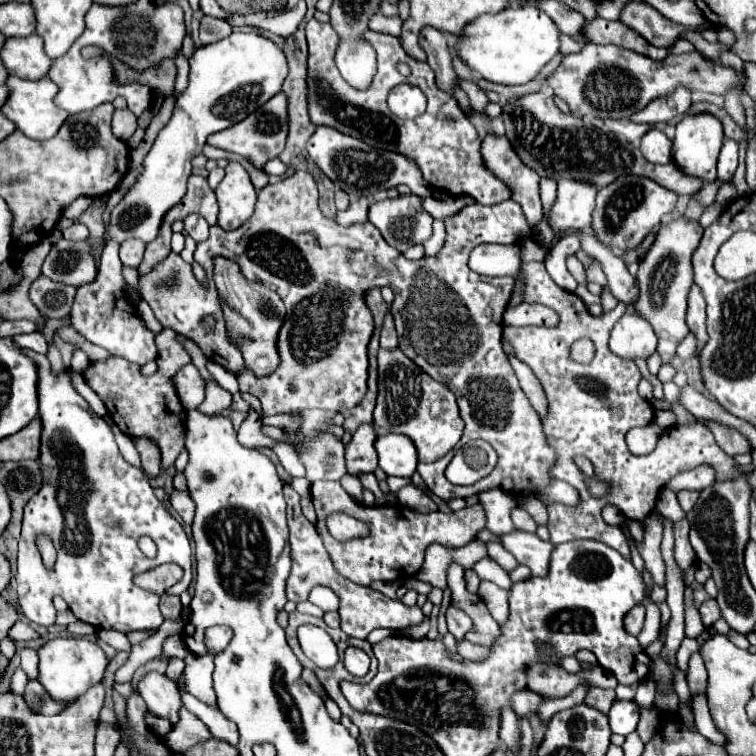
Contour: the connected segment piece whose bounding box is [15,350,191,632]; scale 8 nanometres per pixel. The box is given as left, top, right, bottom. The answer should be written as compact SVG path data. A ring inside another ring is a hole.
M21 350L23 354L27 354L35 366L37 366L37 374L39 374L39 382L37 382L37 392L39 392L39 418L41 418L41 424L43 424L43 432L41 432L41 450L39 450L39 462L41 462L41 474L43 474L43 486L41 490L27 502L25 506L25 514L23 514L23 530L21 530L21 538L19 538L19 556L17 556L17 574L15 574L15 582L17 582L17 600L19 600L19 606L21 606L21 612L35 624L39 626L53 626L55 624L55 608L53 608L53 596L61 596L67 604L69 604L69 610L83 622L87 624L93 624L97 628L113 628L113 630L119 630L119 632L133 632L133 630L157 630L163 622L163 616L159 612L159 594L153 594L149 590L143 590L139 588L133 578L141 572L147 572L159 564L165 564L165 562L175 562L179 564L183 570L185 570L185 576L181 578L181 582L177 582L175 586L171 586L167 590L167 594L181 594L189 588L189 582L191 582L191 546L189 546L189 538L187 534L183 532L183 526L167 512L167 508L163 506L161 500L157 500L149 480L145 478L145 472L141 468L135 468L131 466L119 452L117 444L115 444L115 438L113 438L113 432L111 428L107 426L107 422L103 418L99 418L97 414L91 412L89 404L85 402L85 398L73 388L73 382L71 382L71 374L69 370L61 370L61 372L53 372L47 356L43 354L33 354L33 350ZM37 536L49 536L53 540L53 546L57 548L57 562L55 562L55 568L49 572L45 570L45 566L41 564L41 554L37 550ZM141 536L149 536L155 546L157 546L157 556L155 558L147 558L137 542Z

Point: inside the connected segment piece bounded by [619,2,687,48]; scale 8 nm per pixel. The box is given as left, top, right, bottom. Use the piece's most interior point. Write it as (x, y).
(652, 25)

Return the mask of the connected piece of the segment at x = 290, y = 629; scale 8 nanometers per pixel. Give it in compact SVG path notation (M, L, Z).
M291 612L289 614L289 626L287 626L287 642L291 648L299 646L297 642L297 636L295 636L295 630L301 626L301 624L315 624L315 626L323 626L323 620L321 618L315 618L315 616L309 616L309 614L301 614L301 612Z

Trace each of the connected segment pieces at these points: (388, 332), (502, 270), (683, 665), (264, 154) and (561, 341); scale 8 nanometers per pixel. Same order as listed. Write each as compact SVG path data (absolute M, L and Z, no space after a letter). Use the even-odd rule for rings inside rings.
M387 314L387 316L385 316L385 322L383 322L381 348L385 348L385 350L395 350L395 348L399 348L399 342L397 342L397 334L395 334L395 326L393 326L391 314Z
M481 244L473 248L469 268L483 276L511 276L519 274L519 246L517 244Z
M685 637L676 653L678 667L687 675L688 661L690 656L698 651L700 646L696 639Z
M279 92L265 106L261 106L255 114L249 114L239 124L233 124L231 128L211 134L207 138L207 144L233 152L233 154L239 154L245 160L249 160L257 170L261 170L271 158L281 154L281 150L285 148L285 138L287 138L287 98L285 98L285 94Z
M529 262L521 266L521 274L525 278L525 302L537 302L553 308L559 314L559 324L553 328L537 328L537 326L505 326L503 336L515 348L515 356L525 362L533 374L539 378L545 394L549 398L549 414L543 420L543 430L549 438L549 444L557 452L557 464L553 466L553 476L569 482L581 494L581 504L571 508L565 504L549 506L549 534L551 542L569 542L577 538L591 538L605 542L615 548L621 556L631 560L631 548L621 532L621 528L609 526L601 518L601 508L607 504L615 504L627 518L643 520L655 508L657 492L663 484L667 484L677 472L693 470L699 464L709 462L717 472L719 480L737 478L735 460L727 456L713 434L703 424L693 426L675 426L663 432L657 448L645 456L635 456L629 452L625 434L637 426L649 426L655 410L649 400L639 396L637 386L641 380L641 372L633 360L625 360L615 356L609 350L609 332L613 324L627 312L627 304L619 302L611 312L603 312L601 316L591 316L583 300L563 288L559 288L553 278L547 274L543 262ZM577 338L591 338L595 344L595 358L591 364L577 364L569 360L569 346ZM573 456L587 456L595 466L595 476L609 484L609 492L603 498L591 496L585 483L584 475L573 464Z

